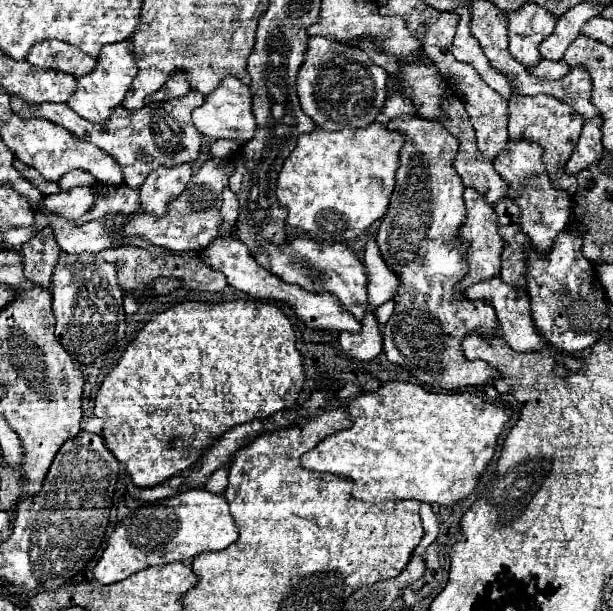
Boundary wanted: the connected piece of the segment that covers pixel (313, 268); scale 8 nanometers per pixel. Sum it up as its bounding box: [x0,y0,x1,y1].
[254,236,368,320]

